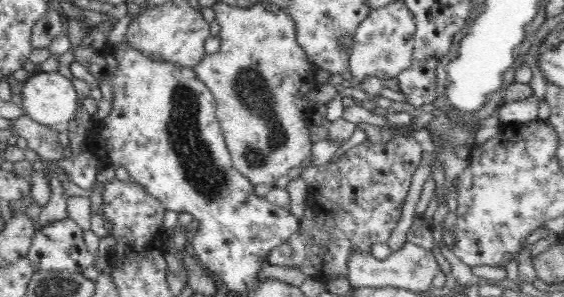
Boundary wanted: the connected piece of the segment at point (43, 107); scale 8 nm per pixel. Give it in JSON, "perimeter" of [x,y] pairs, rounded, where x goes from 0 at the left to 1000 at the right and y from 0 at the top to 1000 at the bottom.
{"perimeter":[[[64,236],[39,286],[39,313],[41,370],[73,421],[115,428],[138,367],[129,279],[105,242]]]}

